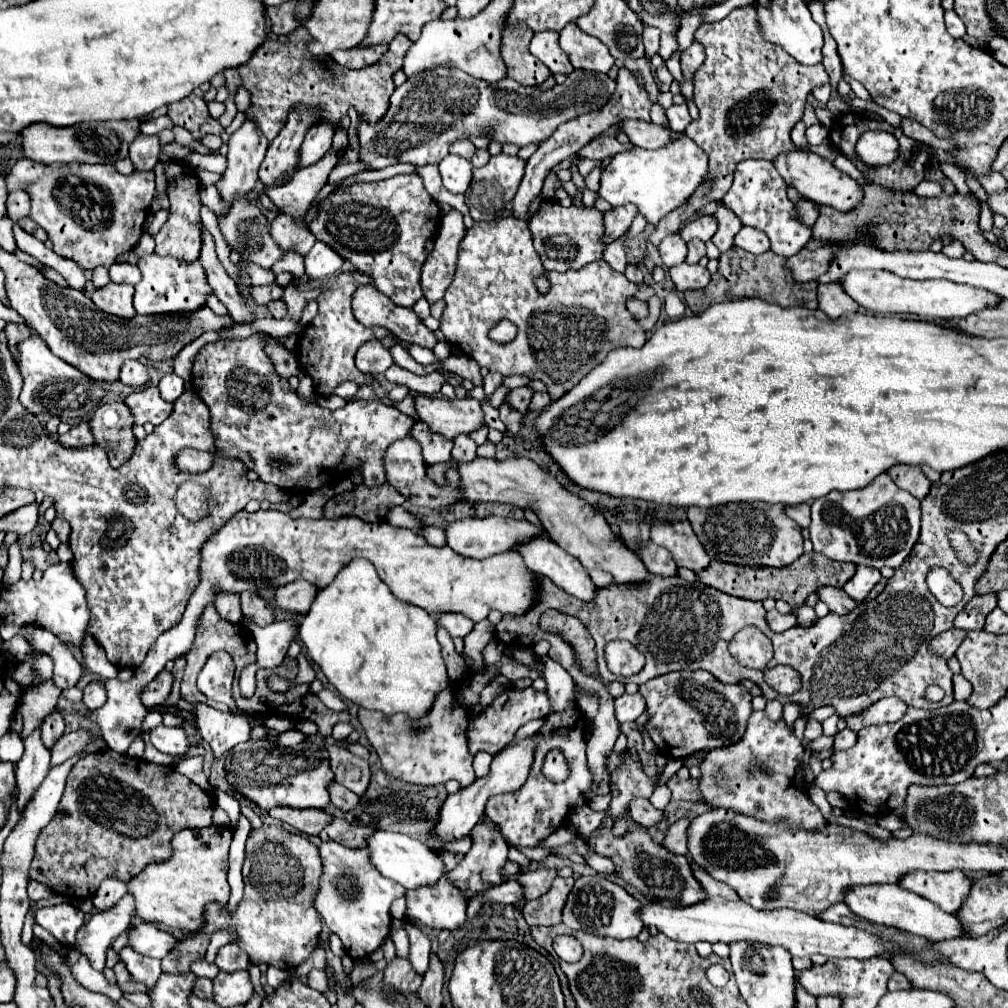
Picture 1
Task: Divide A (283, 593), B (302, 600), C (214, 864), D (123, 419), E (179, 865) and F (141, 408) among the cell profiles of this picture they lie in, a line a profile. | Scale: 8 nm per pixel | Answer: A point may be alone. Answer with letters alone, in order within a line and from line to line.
A B
C E
D
F

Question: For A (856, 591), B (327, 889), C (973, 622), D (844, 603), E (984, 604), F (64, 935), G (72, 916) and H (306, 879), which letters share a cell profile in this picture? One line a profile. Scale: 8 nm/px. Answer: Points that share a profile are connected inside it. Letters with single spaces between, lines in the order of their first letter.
A
B
C E
D
F G
H

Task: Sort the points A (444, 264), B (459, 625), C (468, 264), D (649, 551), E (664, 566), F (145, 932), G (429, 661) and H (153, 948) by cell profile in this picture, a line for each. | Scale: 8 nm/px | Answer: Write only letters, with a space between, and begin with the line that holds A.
A
B
C
D E
F H
G

